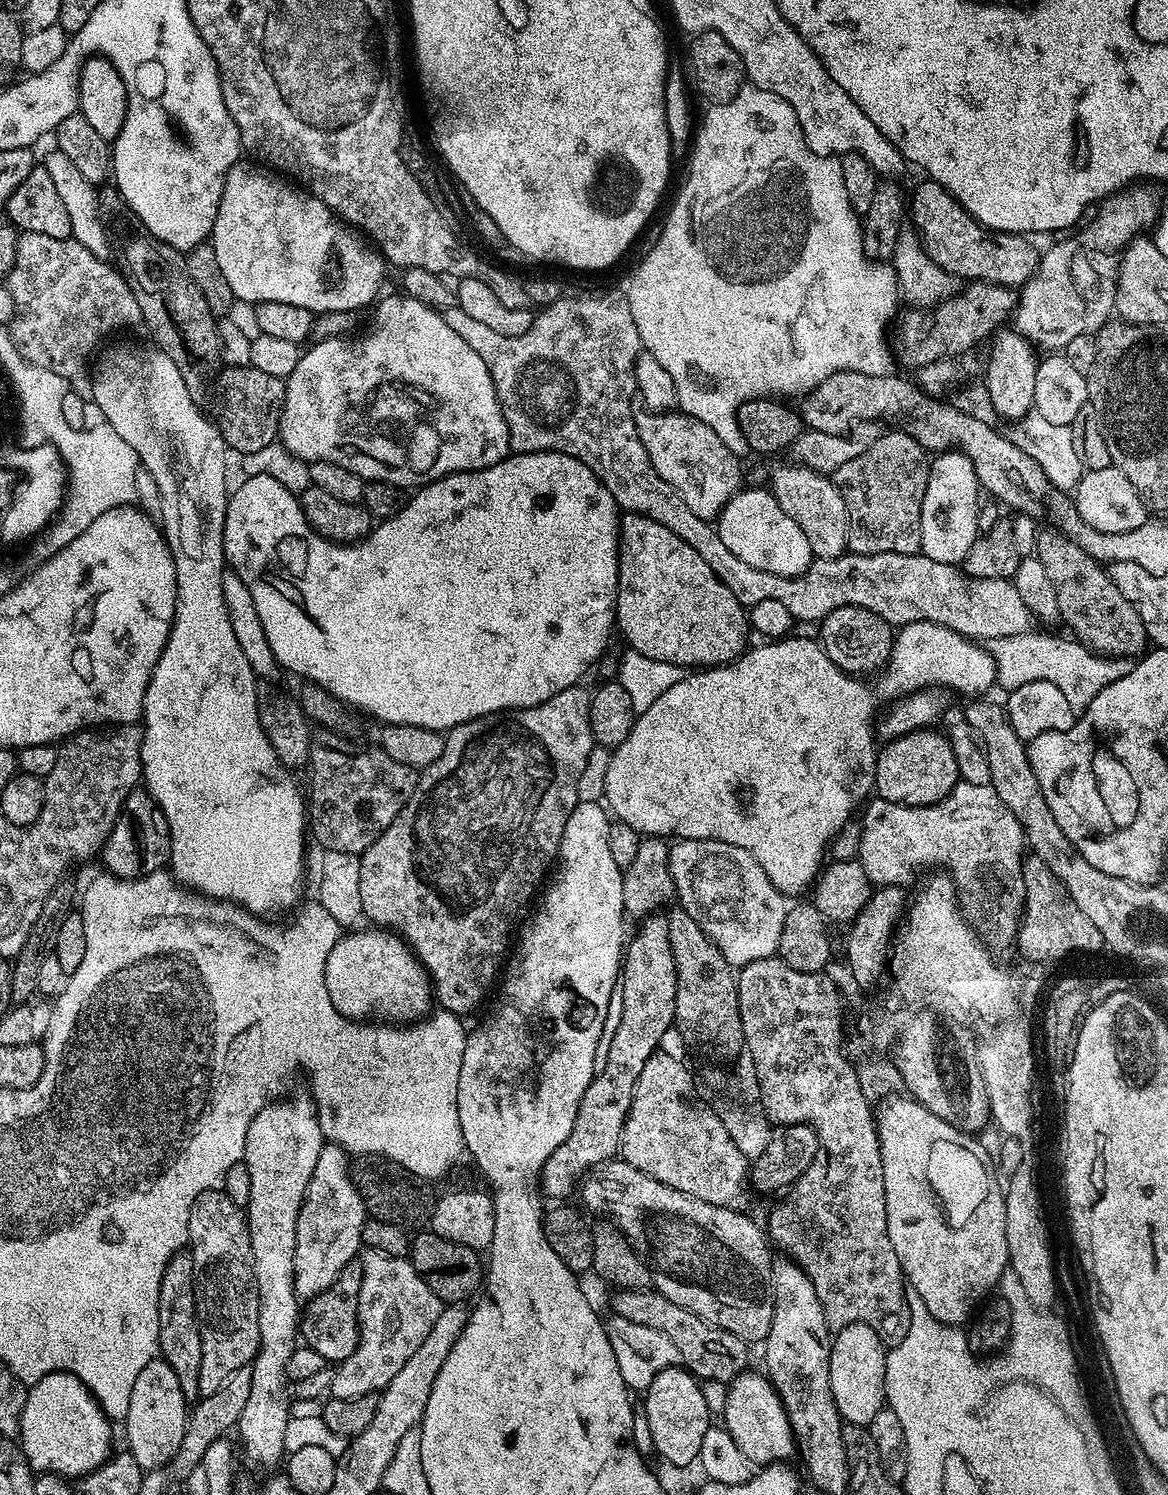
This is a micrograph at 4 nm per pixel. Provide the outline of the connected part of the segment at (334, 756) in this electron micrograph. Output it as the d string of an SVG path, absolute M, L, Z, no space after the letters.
M376 746L353 756L336 748L313 747L311 768L313 804L311 800L306 808L311 839L313 836L324 852L341 851L357 857L398 818L410 794L414 794L418 779L417 769L396 762Z

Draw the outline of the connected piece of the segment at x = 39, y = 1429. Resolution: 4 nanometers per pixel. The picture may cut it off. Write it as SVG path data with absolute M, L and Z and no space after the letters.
M51 1372L28 1388L18 1443L33 1473L75 1478L93 1472L109 1459L113 1451L111 1427L108 1417L77 1376Z

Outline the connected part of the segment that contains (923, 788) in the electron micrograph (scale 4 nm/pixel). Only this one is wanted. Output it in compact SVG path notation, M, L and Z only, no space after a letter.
M931 727L919 728L916 732L907 732L905 736L898 736L887 741L888 744L879 749L876 754L876 786L874 789L875 795L879 799L886 802L894 802L895 804L905 804L906 806L926 806L927 804L936 804L939 800L944 800L950 794L950 790L954 790L954 786L960 780L960 771L958 770L958 762L954 762L954 750L950 746L947 735L943 731L932 732Z

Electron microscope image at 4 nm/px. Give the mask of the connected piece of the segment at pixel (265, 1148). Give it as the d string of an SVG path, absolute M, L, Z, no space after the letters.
M305 1098L305 1100L284 1100L279 1102L269 1102L264 1105L264 1109L260 1111L258 1115L250 1122L250 1126L246 1130L246 1136L244 1138L244 1163L246 1164L246 1170L249 1171L250 1176L250 1194L249 1200L246 1205L246 1219L248 1222L248 1233L250 1234L250 1250L252 1251L252 1269L254 1270L254 1278L256 1279L256 1289L258 1290L258 1334L260 1335L260 1349L256 1352L256 1357L251 1362L250 1374L250 1394L246 1397L246 1406L242 1406L242 1418L237 1422L235 1431L240 1432L240 1446L238 1442L238 1448L244 1451L244 1456L253 1464L254 1467L260 1468L263 1464L274 1464L280 1456L285 1455L284 1450L284 1435L286 1434L286 1426L290 1419L290 1392L286 1387L286 1377L284 1371L286 1370L286 1362L290 1359L290 1354L294 1354L294 1350L298 1346L298 1329L300 1327L300 1318L302 1315L302 1304L298 1299L296 1291L294 1290L294 1276L293 1270L293 1258L294 1258L294 1226L296 1225L298 1218L298 1210L302 1202L304 1201L304 1194L306 1192L306 1186L310 1182L310 1174L314 1172L314 1162L318 1160L318 1154L326 1143L322 1130L320 1129L320 1123L316 1120L316 1110L311 1099Z

